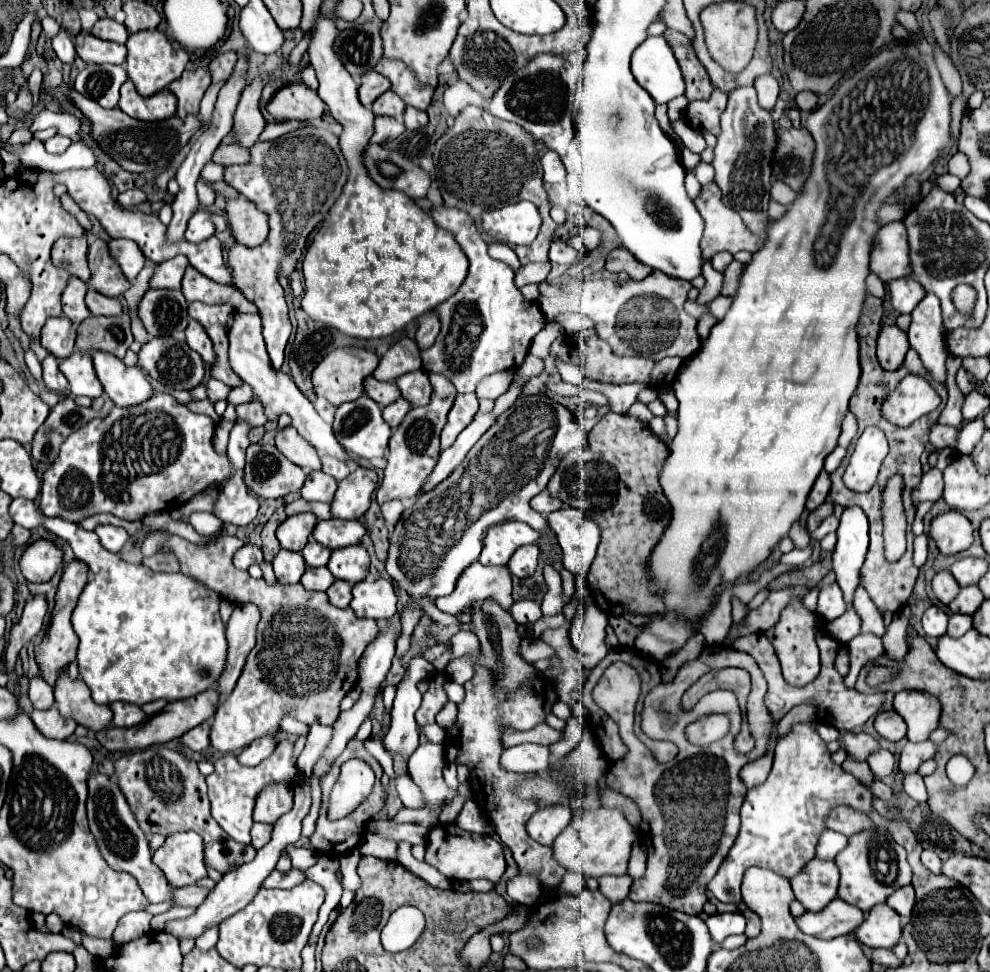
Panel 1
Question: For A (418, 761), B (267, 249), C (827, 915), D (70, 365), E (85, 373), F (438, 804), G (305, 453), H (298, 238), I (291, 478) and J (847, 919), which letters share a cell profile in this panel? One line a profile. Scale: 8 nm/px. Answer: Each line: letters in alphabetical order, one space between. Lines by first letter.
A F
B H
C J
D E
G
I

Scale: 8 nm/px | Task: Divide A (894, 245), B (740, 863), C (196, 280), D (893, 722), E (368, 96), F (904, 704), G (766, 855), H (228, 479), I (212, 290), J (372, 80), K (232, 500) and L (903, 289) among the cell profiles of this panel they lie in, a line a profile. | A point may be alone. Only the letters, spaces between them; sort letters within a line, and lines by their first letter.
A
B G
C I
D
E J
F
H K
L

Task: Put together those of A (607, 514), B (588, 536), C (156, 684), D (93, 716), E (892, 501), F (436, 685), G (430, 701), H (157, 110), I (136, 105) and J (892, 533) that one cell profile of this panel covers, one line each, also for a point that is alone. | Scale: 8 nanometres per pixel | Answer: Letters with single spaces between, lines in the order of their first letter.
A
B
C
D
E J
F G
H I

